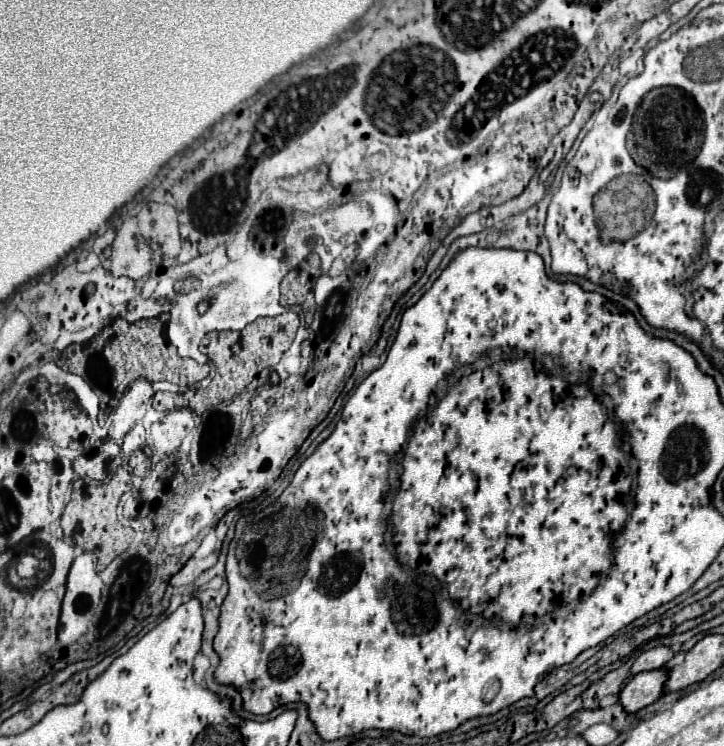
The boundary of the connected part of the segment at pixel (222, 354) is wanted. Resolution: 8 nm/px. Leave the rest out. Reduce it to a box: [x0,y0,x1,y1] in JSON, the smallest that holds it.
[201,310,299,406]

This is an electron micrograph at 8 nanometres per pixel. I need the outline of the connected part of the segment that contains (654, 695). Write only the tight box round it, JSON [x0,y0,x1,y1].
[621,670,667,712]

